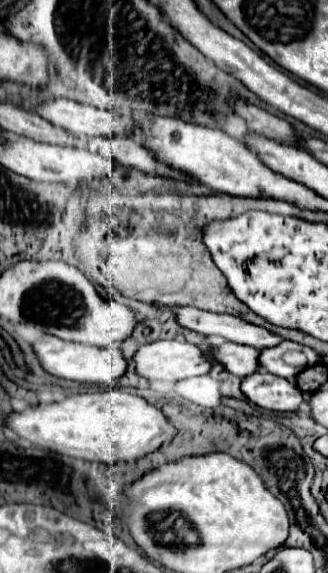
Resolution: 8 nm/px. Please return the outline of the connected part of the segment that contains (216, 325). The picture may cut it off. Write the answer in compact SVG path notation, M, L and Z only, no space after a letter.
M173 307L173 311L179 319L179 325L203 335L221 335L229 341L259 347L259 349L275 347L283 341L281 335L271 333L269 329L253 325L235 315L211 313L197 307Z

